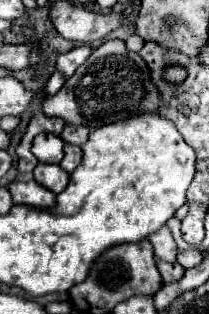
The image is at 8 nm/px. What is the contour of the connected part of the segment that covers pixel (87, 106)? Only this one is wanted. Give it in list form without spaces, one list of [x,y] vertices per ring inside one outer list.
[[[107,40],[91,52],[85,64],[77,68],[77,72],[69,78],[69,86],[65,84],[57,94],[45,100],[45,114],[63,118],[67,124],[87,126],[89,130],[95,130],[99,126],[127,120],[137,114],[157,112],[159,100],[161,94],[151,82],[151,72],[145,60],[139,54],[129,52],[123,40]]]

